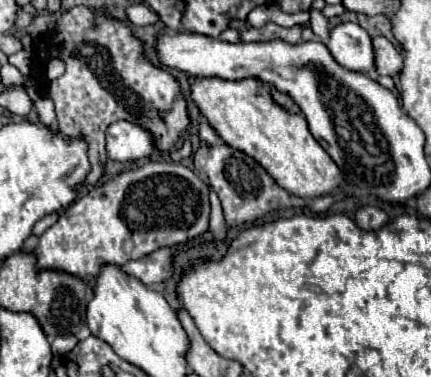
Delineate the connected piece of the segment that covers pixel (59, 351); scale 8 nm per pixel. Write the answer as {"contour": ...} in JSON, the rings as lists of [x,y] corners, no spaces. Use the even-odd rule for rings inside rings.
{"contour":[[[58,335],[51,343],[51,349],[53,349],[53,355],[58,358],[63,358],[65,353],[69,353],[77,343],[77,337]]]}

